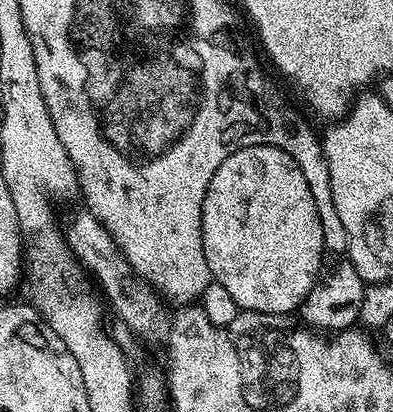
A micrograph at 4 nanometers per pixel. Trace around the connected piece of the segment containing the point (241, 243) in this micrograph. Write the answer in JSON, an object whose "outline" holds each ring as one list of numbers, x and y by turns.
{"outline":[[268,144,243,147,222,162,203,199,200,231,213,281,222,284,243,311,270,317,297,311,316,284,325,257,321,218,310,186,292,158]]}

